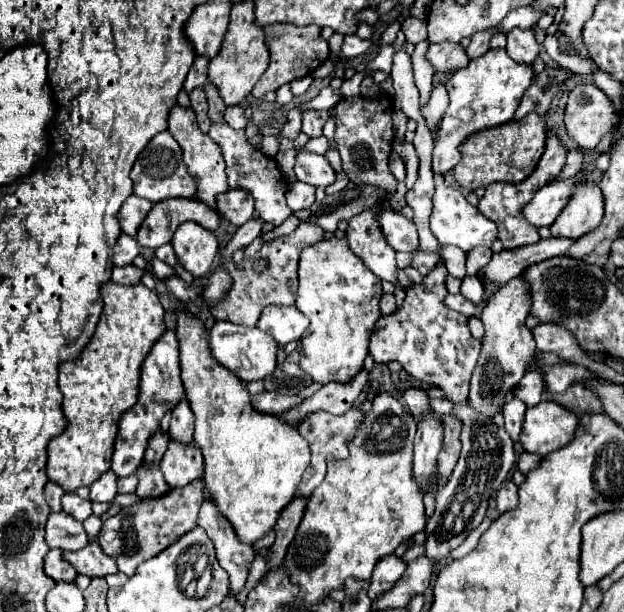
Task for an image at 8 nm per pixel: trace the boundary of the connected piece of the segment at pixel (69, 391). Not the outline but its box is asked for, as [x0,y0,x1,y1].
[47,282,165,492]

